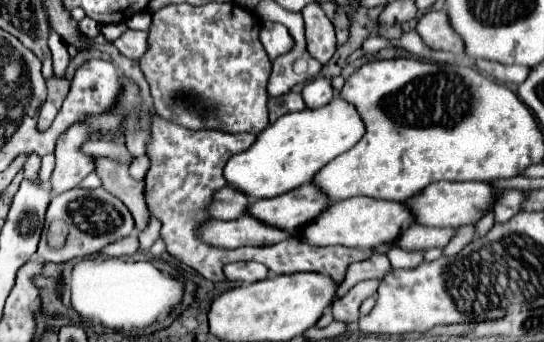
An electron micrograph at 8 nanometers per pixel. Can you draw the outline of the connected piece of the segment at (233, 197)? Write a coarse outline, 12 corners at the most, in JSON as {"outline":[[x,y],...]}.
{"outline":[[225,186],[213,194],[207,212],[235,220],[247,208],[245,194]]}

